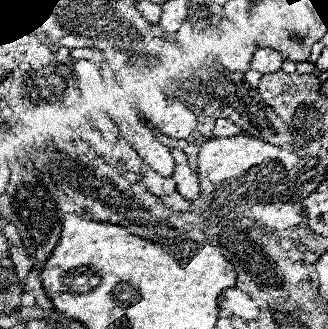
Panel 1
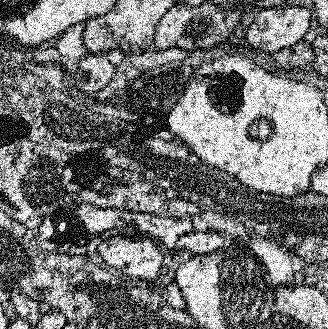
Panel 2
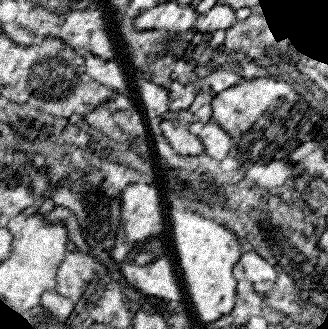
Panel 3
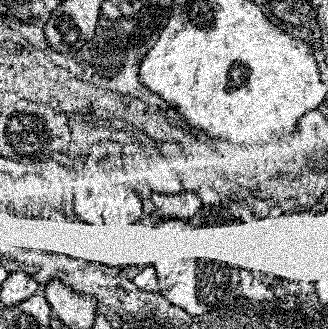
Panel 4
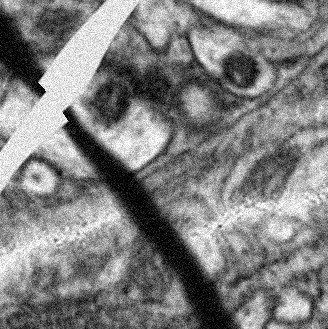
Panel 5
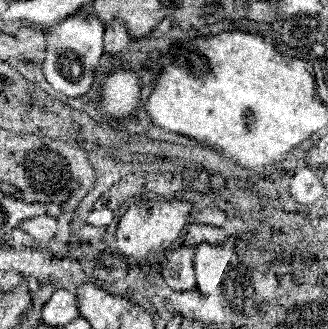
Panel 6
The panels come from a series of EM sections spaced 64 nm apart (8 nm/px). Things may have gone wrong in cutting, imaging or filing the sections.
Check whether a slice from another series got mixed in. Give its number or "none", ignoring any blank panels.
none

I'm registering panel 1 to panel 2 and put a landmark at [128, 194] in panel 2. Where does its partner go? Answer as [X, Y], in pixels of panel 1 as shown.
[110, 145]

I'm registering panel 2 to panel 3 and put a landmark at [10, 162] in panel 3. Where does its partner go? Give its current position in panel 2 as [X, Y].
[68, 86]

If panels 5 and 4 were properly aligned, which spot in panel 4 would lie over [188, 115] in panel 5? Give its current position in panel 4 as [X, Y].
[122, 61]

